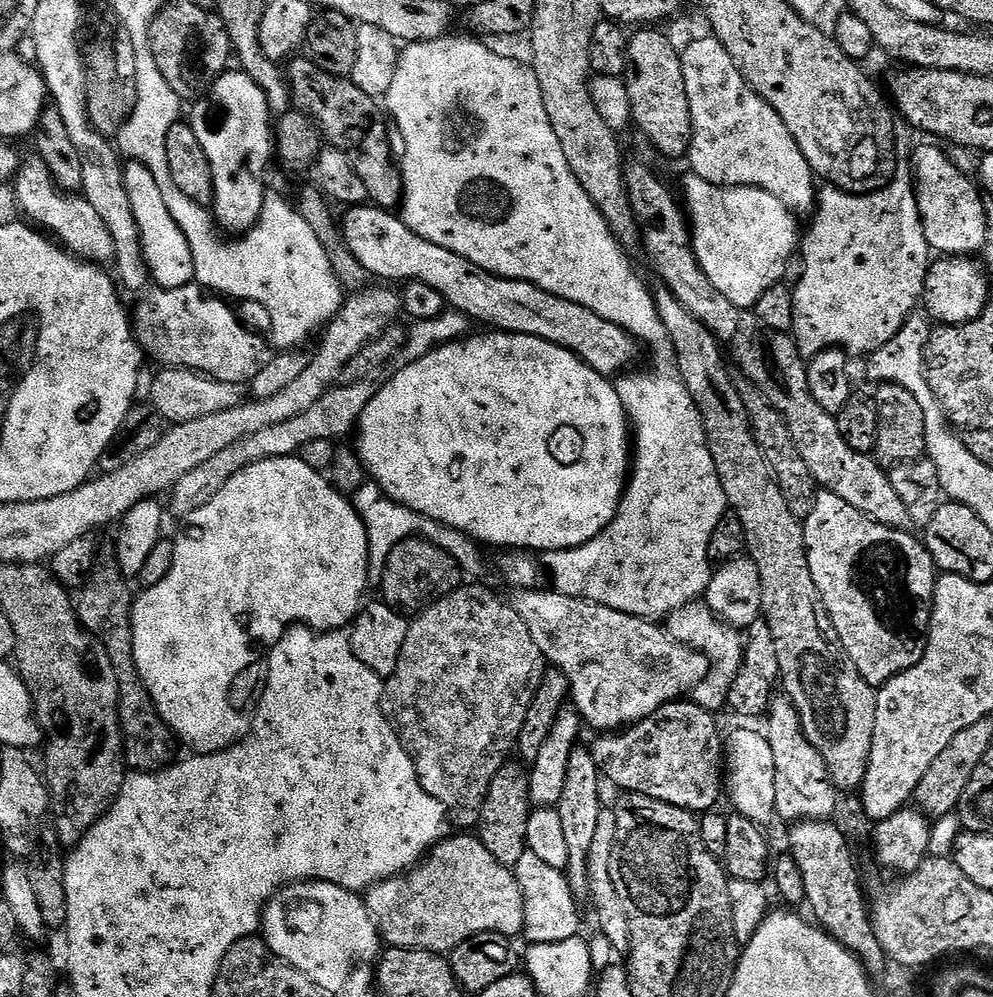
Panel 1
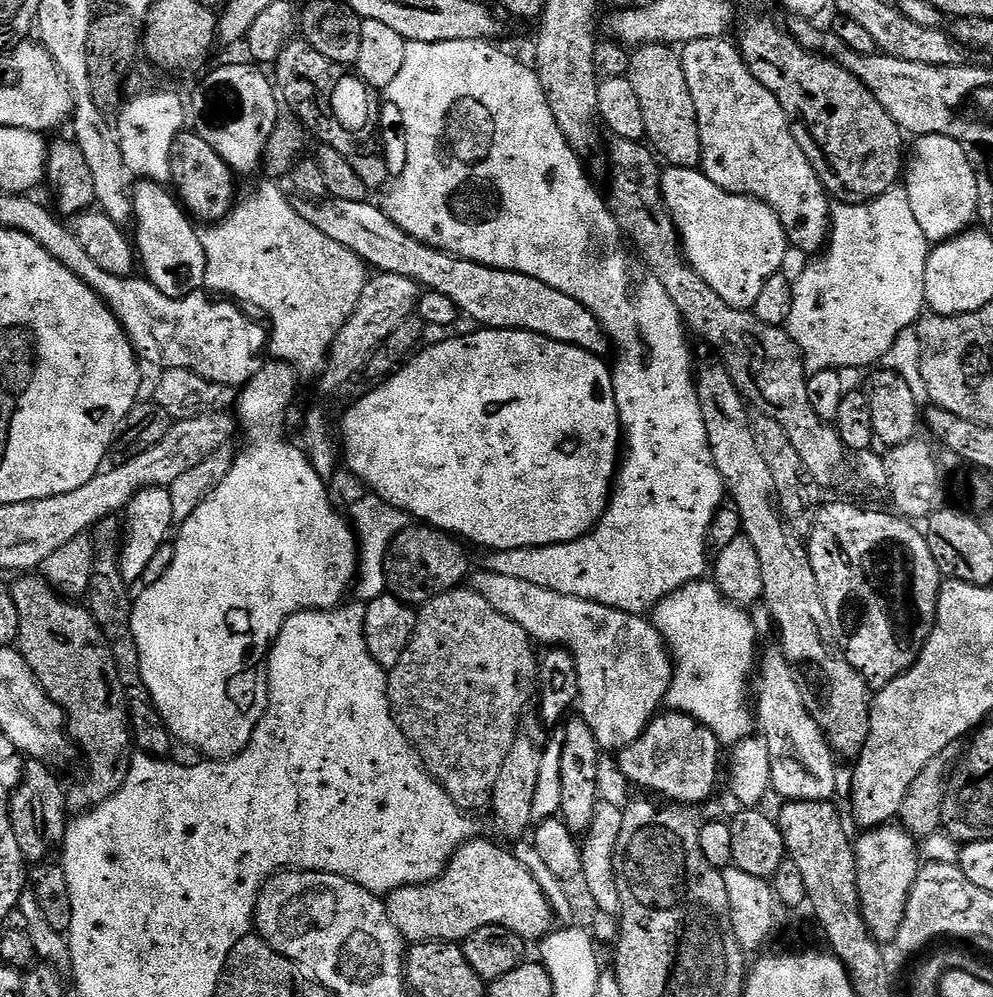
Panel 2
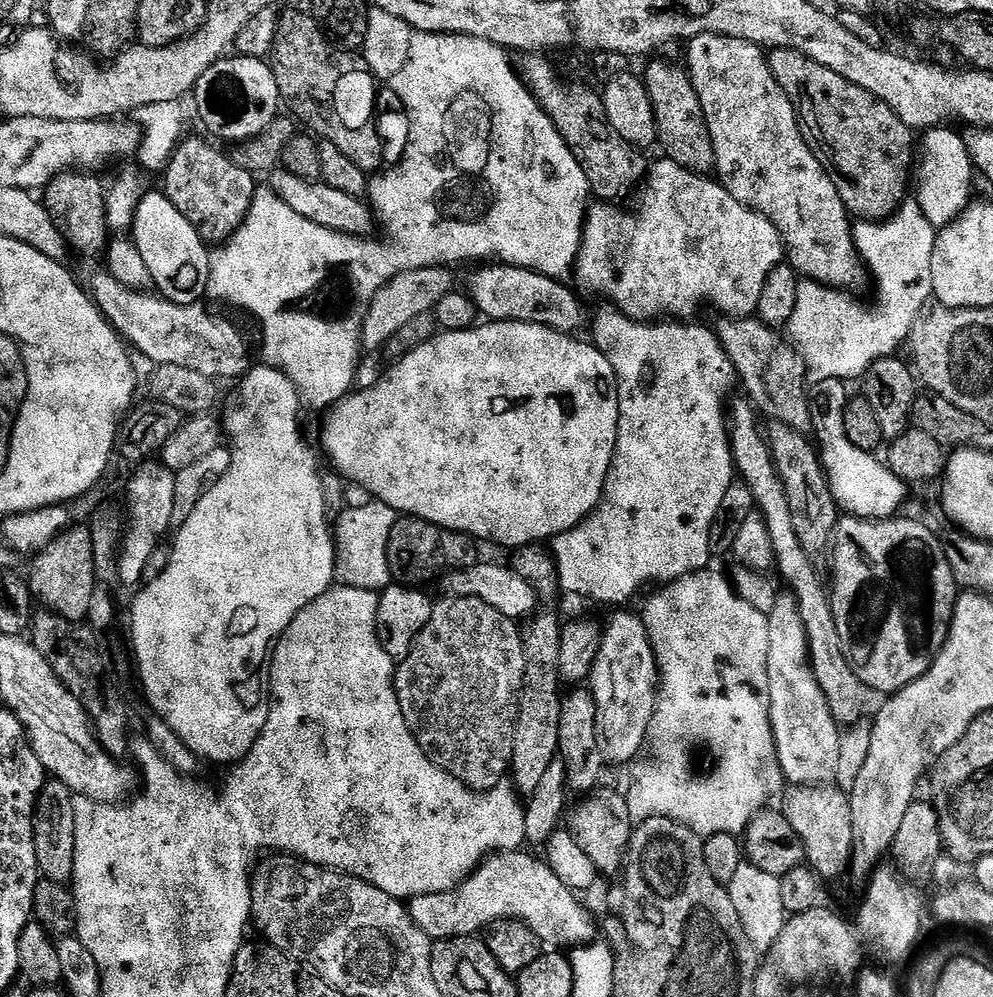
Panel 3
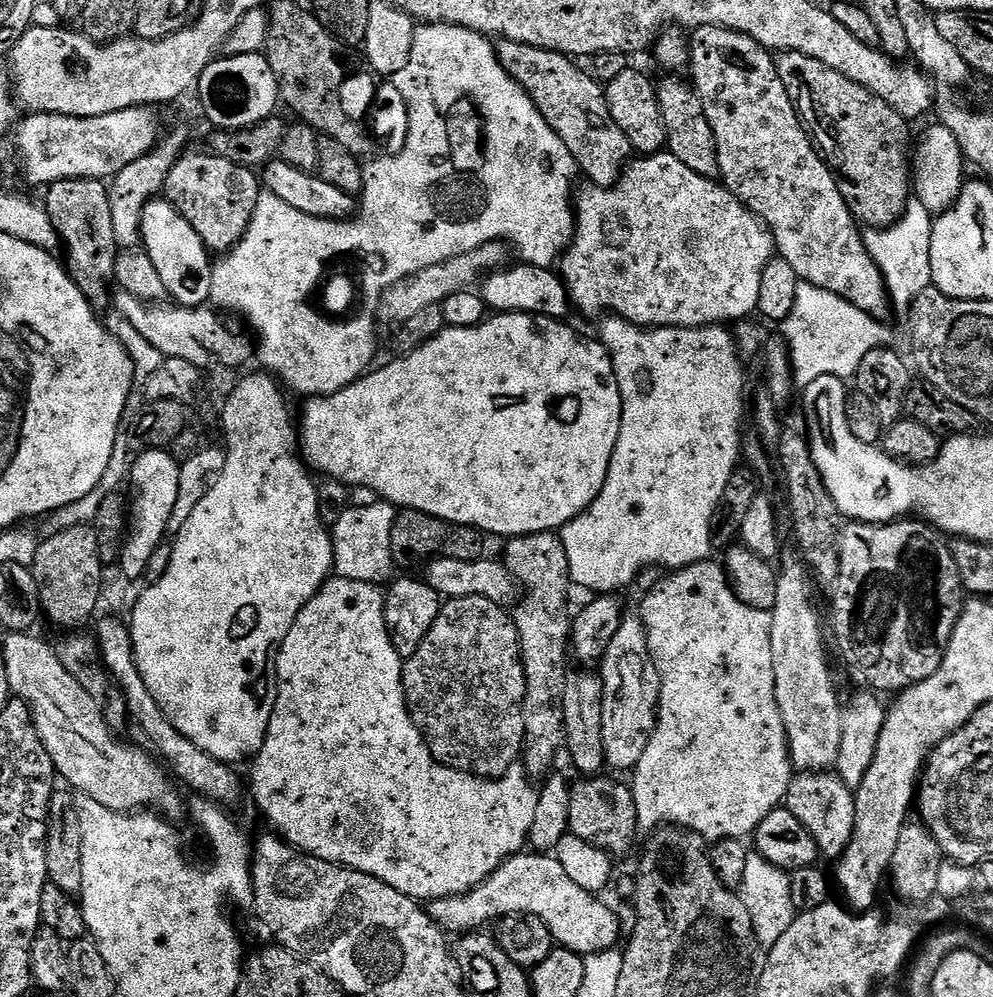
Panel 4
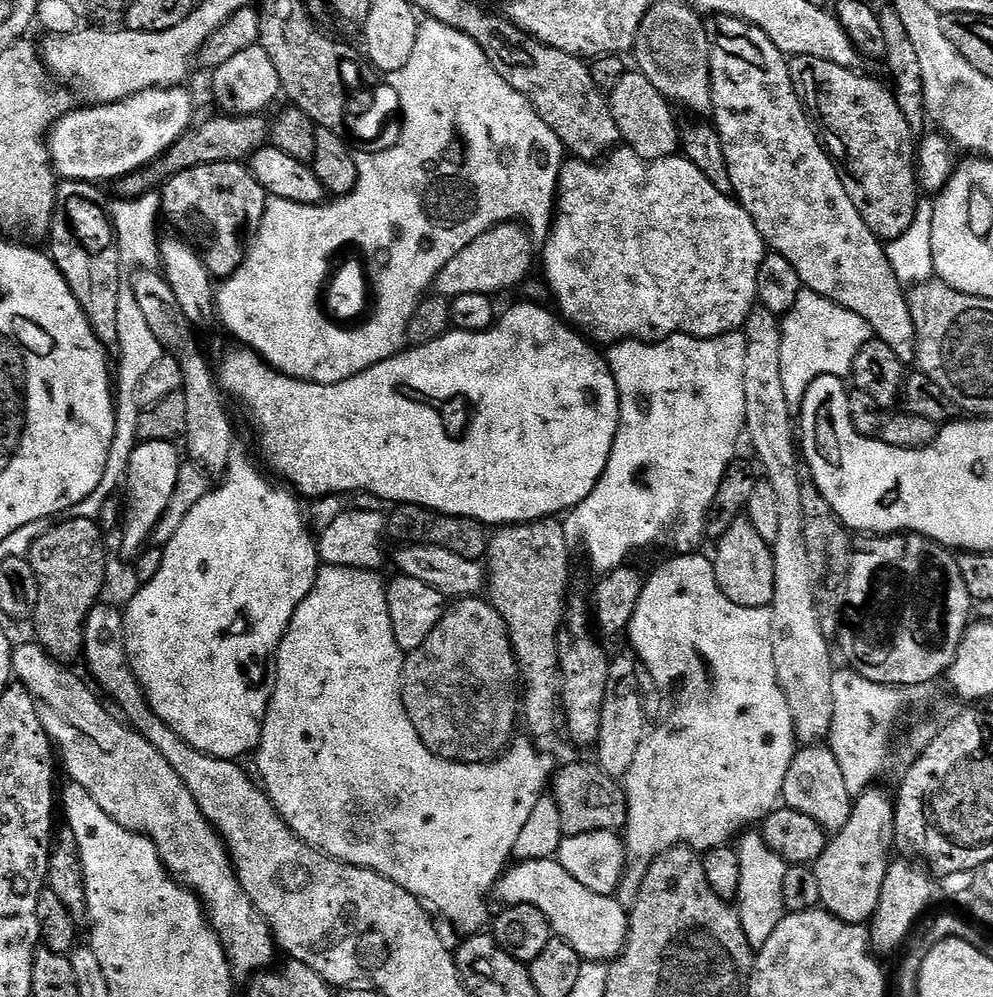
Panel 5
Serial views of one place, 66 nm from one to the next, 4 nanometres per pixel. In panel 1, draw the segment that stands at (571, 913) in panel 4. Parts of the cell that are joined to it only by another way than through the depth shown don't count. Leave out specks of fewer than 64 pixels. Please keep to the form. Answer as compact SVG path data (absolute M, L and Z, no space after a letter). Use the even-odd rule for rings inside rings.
M453 835L432 848L426 859L415 868L367 890L368 913L375 920L385 945L448 954L462 941L480 932L499 932L505 938L520 936L524 932L524 898L515 875L505 865L498 863L475 835L456 835L460 836Z

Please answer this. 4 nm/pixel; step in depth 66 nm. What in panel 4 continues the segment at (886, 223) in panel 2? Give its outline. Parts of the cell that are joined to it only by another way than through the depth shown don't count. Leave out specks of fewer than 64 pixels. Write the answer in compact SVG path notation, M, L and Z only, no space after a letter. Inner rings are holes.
M909 199L904 217L888 228L874 228L863 233L864 244L874 258L888 286L888 294L893 305L904 310L911 309L927 288L932 287L930 270L930 238L934 223L933 213L919 200ZM801 291L794 298L794 310L782 322L782 340L792 362L795 383L800 386L823 376L855 377L856 368L865 358L889 343L887 334L880 332L877 317L858 310L833 292L823 293L822 299L824 304L811 304Z

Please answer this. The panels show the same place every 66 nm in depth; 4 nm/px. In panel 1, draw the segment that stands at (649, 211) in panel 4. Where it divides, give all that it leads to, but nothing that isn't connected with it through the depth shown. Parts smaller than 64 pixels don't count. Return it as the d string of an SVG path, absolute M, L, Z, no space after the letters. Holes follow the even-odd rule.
M685 176L683 203L690 217L692 248L702 270L734 306L755 309L758 298L785 279L788 263L795 252L797 255L797 217L761 188L720 188L697 176Z

